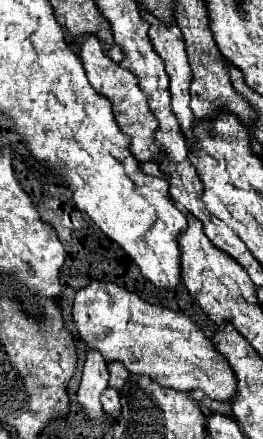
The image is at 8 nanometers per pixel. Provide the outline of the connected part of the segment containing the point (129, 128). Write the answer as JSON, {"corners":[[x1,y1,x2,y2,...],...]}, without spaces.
{"corners":[[90,35,84,37,80,55,82,55,82,65,86,69,90,85,102,97,112,101,112,111,114,111,116,125,120,127,122,133,132,137,132,145,130,145,132,155,138,161,156,161,156,163,162,163,164,153,162,153,162,147,154,139,154,131,158,129,156,117,152,117,152,113,150,113,150,109,146,105,146,97,140,93,140,87,136,85,136,77,132,77,132,73,128,69,120,67,116,61,112,61,108,55,104,55,104,51,100,47,100,41,96,37,90,37]]}

